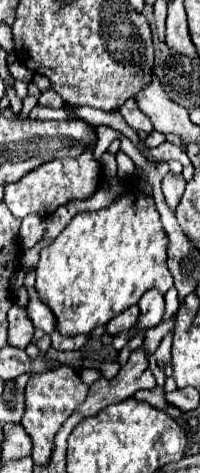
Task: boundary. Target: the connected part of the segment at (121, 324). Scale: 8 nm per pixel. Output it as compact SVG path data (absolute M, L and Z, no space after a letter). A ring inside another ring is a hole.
M137 306L127 308L125 312L121 312L121 316L115 316L113 320L109 320L109 324L105 324L105 332L109 332L109 334L115 336L115 334L119 334L119 332L123 332L123 330L133 328L133 324L135 324L135 320L137 320L137 312L139 312Z

